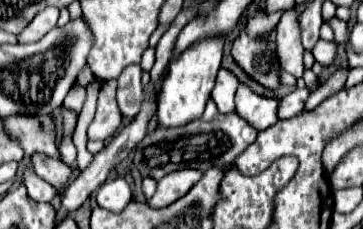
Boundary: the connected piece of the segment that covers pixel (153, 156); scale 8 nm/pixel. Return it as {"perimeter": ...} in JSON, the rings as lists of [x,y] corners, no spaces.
{"perimeter":[[[209,100],[201,120],[197,118],[179,128],[149,132],[137,146],[133,162],[141,172],[141,176],[153,176],[155,180],[163,178],[169,172],[185,168],[197,168],[205,172],[215,166],[231,164],[249,144],[255,142],[255,138],[257,130],[247,120],[241,120],[241,116],[237,116],[235,110],[221,114],[219,108],[213,104],[213,100]]]}

